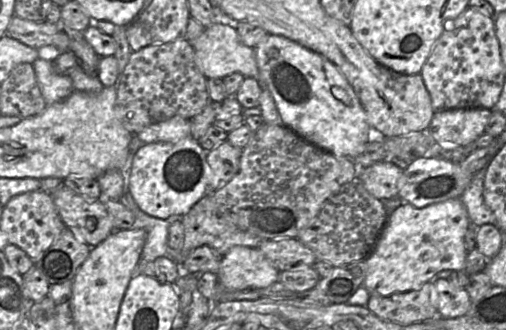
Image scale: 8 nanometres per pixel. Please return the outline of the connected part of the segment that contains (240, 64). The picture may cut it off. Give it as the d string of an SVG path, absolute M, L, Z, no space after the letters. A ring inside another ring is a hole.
M213 23L205 28L197 39L190 43L194 49L196 64L207 79L223 79L227 75L238 72L244 77L251 77L260 82L255 48L244 45L236 29L228 25Z

